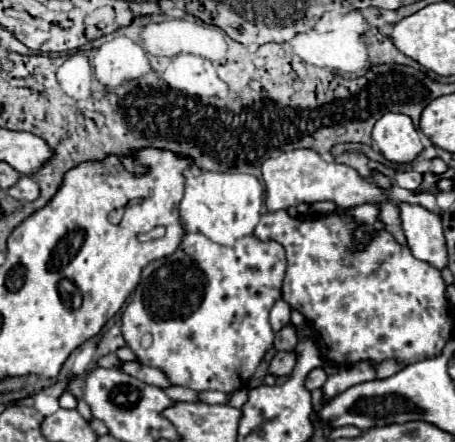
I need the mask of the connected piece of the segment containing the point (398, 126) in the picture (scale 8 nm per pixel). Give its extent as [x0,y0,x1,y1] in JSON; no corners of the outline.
[373,113,423,163]

